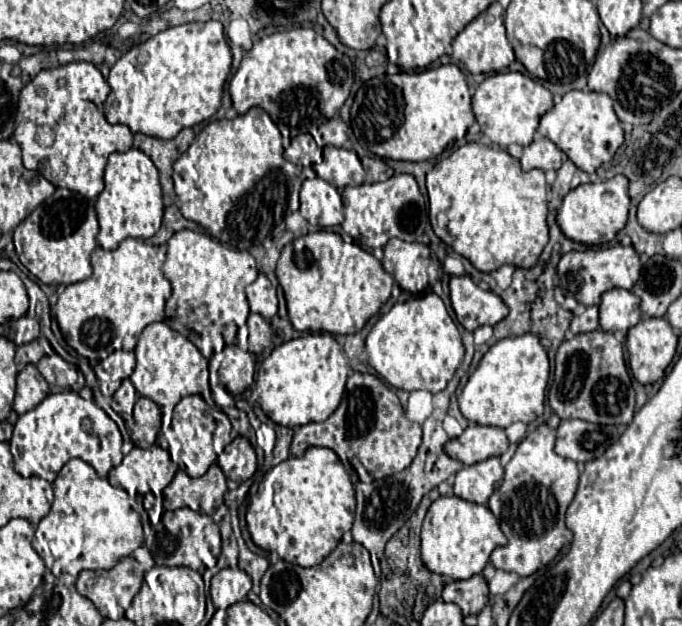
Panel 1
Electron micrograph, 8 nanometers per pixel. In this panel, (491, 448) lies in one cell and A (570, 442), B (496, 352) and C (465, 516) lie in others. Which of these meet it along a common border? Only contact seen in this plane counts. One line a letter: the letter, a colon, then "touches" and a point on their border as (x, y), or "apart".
A: apart
B: touches (486, 424)
C: apart

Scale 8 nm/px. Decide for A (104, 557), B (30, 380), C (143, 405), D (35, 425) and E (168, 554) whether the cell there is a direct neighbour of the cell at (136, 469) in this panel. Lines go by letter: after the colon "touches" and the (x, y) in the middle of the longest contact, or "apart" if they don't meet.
A: touches (117, 486)
B: apart
C: touches (141, 447)
D: touches (115, 466)
E: touches (159, 520)

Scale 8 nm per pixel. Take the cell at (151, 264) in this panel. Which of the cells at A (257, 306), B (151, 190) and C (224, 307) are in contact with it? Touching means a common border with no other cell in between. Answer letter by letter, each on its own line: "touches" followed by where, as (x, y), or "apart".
A: apart
B: touches (121, 242)
C: touches (168, 280)

